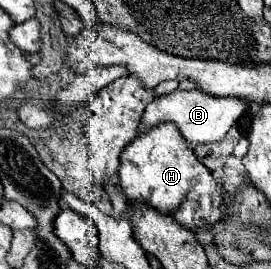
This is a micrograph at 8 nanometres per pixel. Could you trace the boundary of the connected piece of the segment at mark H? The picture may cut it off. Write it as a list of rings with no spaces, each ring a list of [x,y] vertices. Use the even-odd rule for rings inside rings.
[[[162,123],[144,135],[138,135],[132,143],[128,143],[120,159],[120,187],[130,203],[146,203],[166,215],[172,213],[188,231],[212,229],[212,225],[224,221],[226,211],[222,209],[222,185],[214,181],[212,173],[194,157],[186,139],[172,123]],[[182,207],[184,217],[178,215],[182,213]]]

